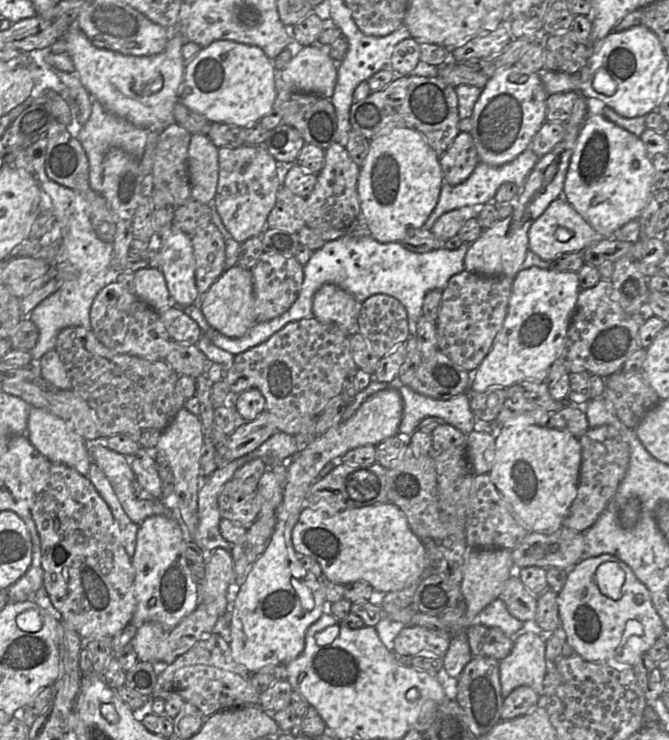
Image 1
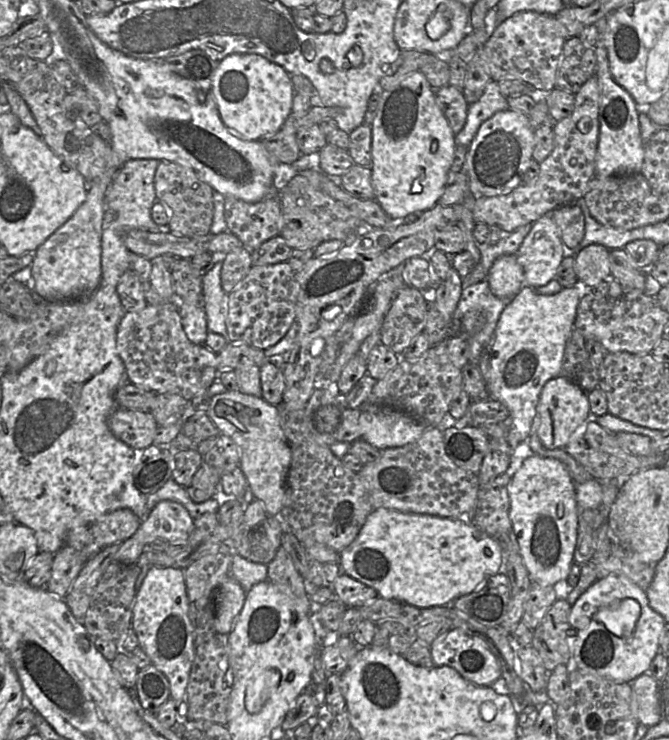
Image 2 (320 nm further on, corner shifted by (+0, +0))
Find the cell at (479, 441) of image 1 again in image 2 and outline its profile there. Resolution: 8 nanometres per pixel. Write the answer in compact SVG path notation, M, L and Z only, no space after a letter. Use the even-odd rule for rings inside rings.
M525 284L507 303L499 317L491 343L488 392L491 399L503 403L510 412L510 428L506 439L512 449L530 436L542 388L548 380L561 373L566 343L574 329L579 302L576 287L563 288L554 295L541 295Z

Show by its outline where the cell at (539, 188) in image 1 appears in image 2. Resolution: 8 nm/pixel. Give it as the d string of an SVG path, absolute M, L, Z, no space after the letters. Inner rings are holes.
M516 255L497 258L488 271L487 282L495 296L511 299L525 285L524 271Z

